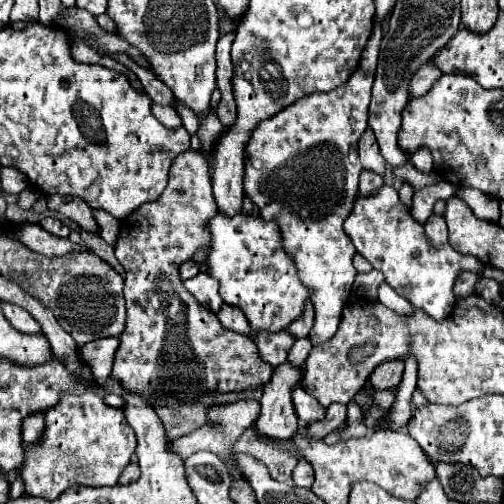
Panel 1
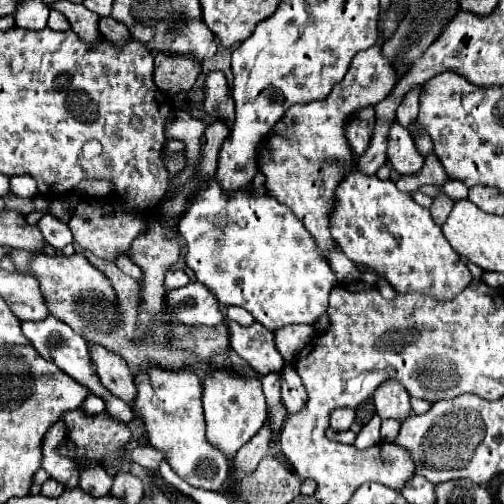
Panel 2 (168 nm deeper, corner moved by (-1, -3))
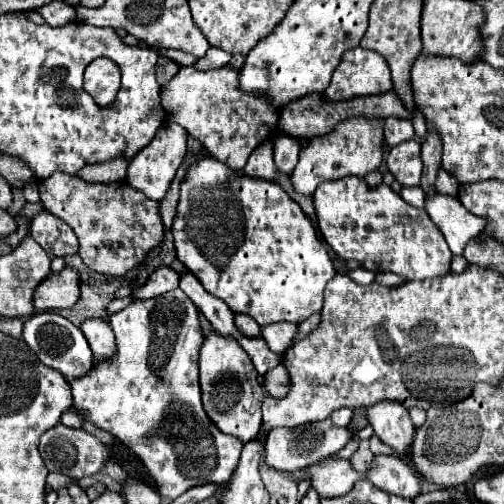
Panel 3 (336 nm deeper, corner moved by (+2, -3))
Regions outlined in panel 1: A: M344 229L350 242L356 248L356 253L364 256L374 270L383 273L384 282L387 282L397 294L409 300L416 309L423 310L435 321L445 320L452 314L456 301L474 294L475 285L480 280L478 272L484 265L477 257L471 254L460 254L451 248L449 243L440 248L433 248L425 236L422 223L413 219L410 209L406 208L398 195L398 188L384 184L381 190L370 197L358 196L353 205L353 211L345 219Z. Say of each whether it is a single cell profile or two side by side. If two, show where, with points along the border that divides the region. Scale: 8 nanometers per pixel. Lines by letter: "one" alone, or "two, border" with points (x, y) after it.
A: two, border (477, 273), (471, 270), (463, 270), (456, 277), (452, 285), (453, 295), (456, 300)

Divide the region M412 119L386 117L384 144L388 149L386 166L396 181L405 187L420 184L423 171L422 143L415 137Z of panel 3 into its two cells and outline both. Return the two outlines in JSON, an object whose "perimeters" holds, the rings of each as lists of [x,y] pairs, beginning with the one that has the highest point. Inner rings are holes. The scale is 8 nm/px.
{"perimeters":[[[[394,116],[385,118],[382,129],[385,149],[391,150],[391,148],[403,143],[403,141],[415,138],[415,130],[413,130],[411,120]]],[[[415,137],[388,150],[386,166],[396,181],[405,187],[420,184],[423,171],[422,143]]]]}

